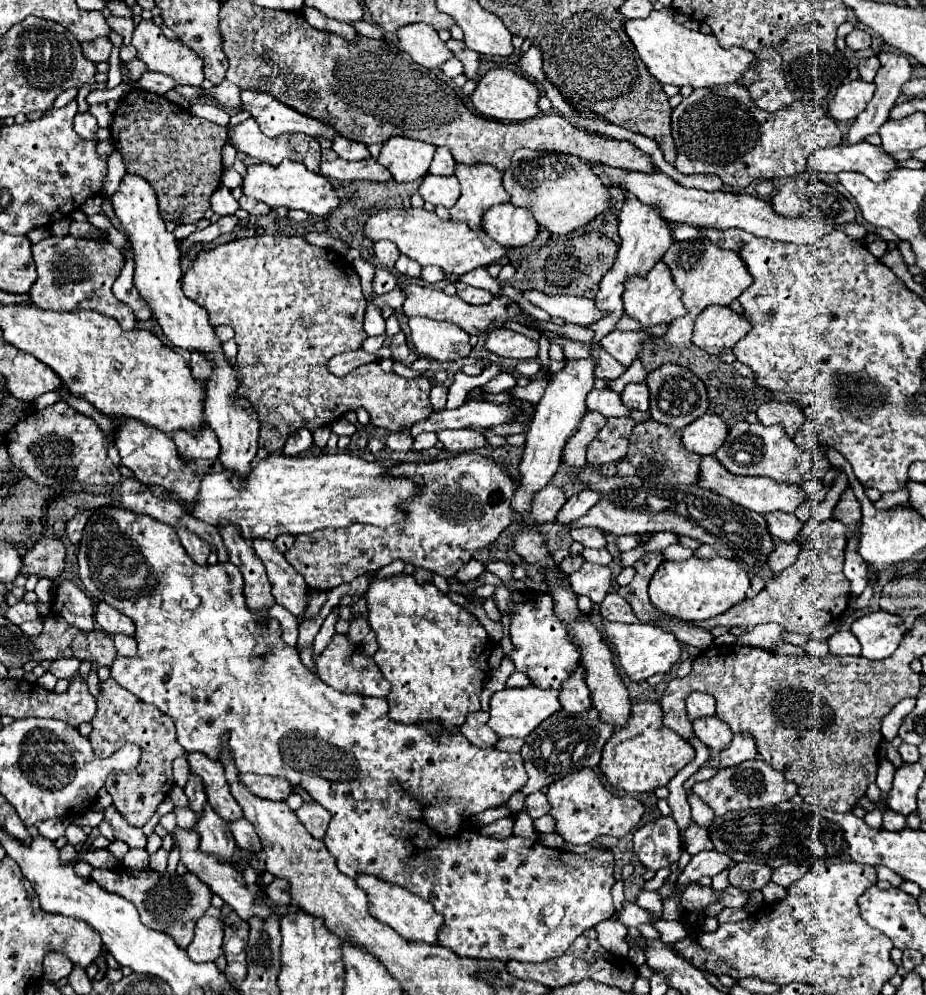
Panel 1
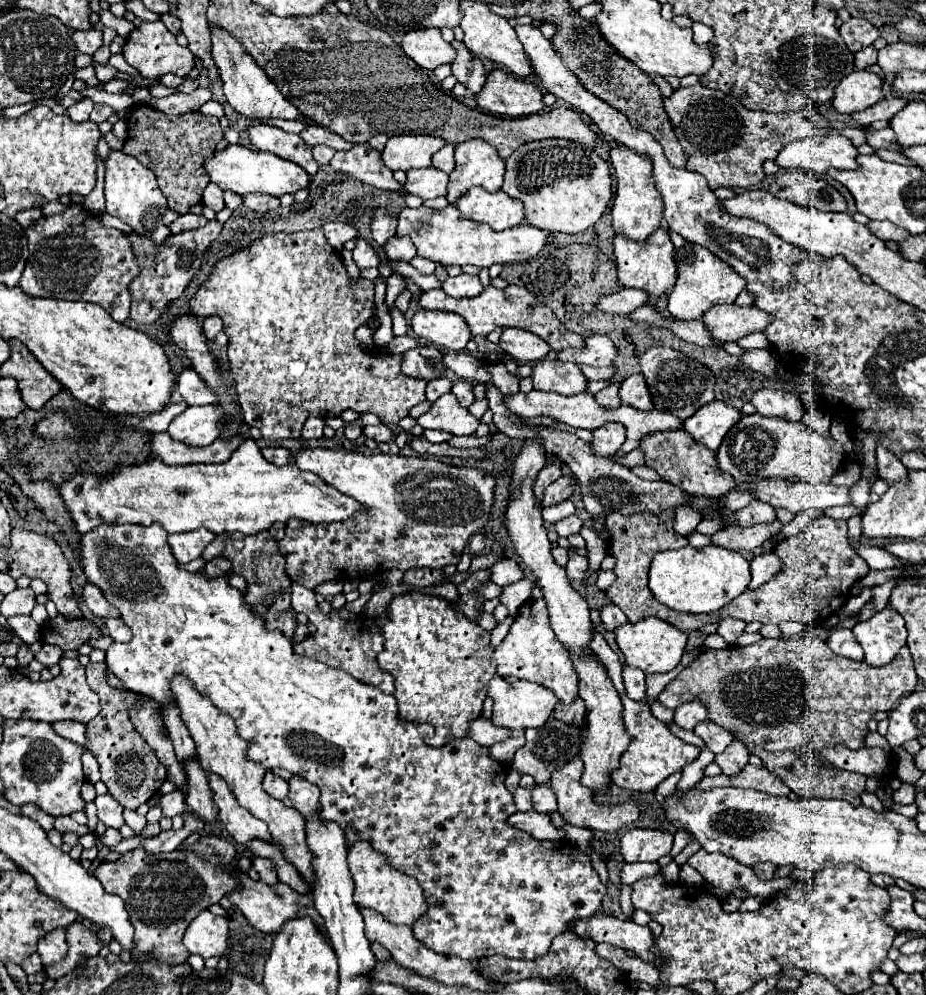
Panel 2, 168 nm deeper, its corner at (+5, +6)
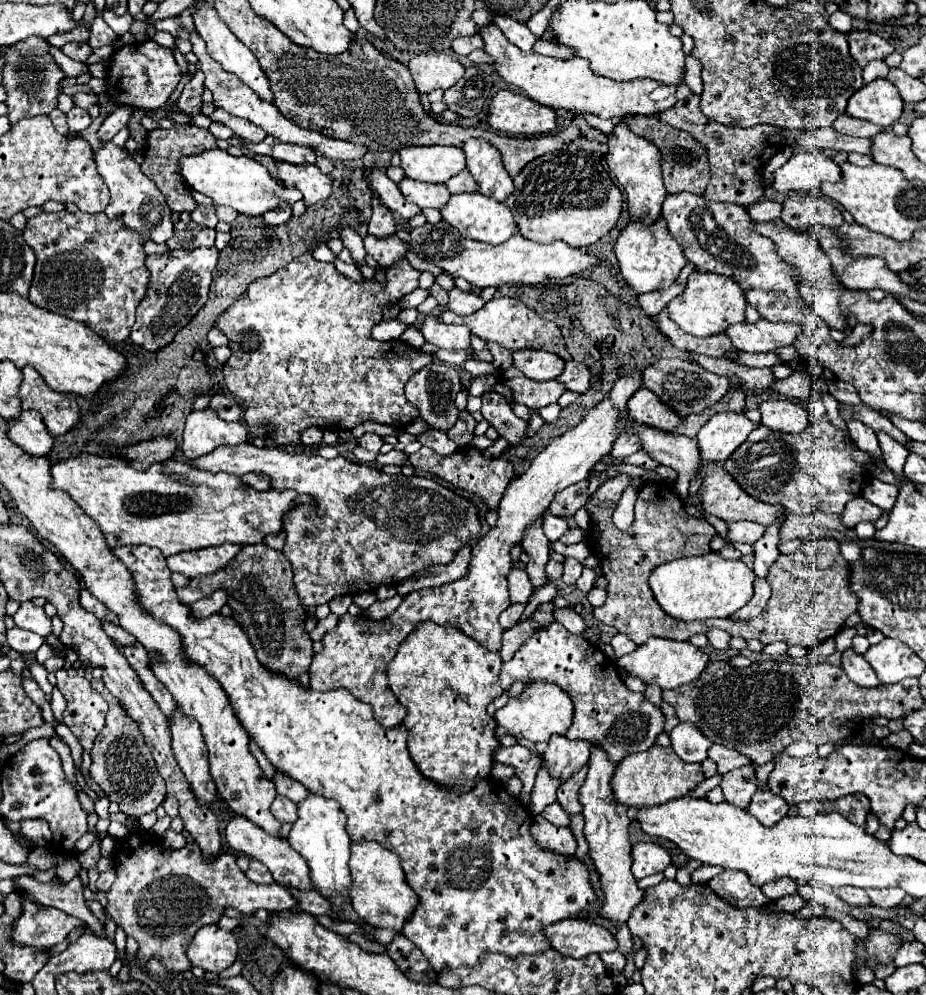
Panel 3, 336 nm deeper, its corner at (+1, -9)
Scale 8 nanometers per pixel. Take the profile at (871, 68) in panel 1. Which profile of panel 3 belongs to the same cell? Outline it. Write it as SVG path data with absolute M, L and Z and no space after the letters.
M871 60L865 68L863 68L863 80L871 82L877 78L887 78L889 74L889 66L883 60Z

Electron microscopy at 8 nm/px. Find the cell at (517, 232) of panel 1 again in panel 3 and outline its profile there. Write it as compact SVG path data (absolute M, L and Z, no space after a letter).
M479 192L473 194L453 194L445 208L441 208L443 220L447 220L459 234L471 240L487 242L487 244L503 244L507 238L511 238L517 232L517 224L513 220L511 210L497 200L491 200L489 196L483 196Z

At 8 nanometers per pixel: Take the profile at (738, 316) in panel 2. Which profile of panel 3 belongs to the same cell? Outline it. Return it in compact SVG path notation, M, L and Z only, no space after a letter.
M759 320L755 324L731 324L725 334L729 336L731 344L743 352L771 352L779 346L793 344L795 336L799 334L799 326L791 322L773 324L767 320Z

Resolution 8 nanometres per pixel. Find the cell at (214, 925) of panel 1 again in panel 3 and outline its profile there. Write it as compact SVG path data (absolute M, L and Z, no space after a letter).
M217 924L203 926L191 940L187 956L193 966L201 966L207 972L219 974L235 962L237 940L231 932L221 930Z

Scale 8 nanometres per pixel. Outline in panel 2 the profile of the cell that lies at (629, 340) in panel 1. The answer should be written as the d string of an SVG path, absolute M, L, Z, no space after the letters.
M591 335L585 339L583 349L563 349L557 353L559 361L571 361L589 367L609 367L615 357L617 349L607 335Z

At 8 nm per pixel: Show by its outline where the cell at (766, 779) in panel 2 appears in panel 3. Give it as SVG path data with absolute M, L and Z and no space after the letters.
M765 788L765 790L757 790L753 794L753 798L745 810L751 816L755 816L763 826L773 826L787 814L789 808L791 806L783 798L779 798L769 788Z

